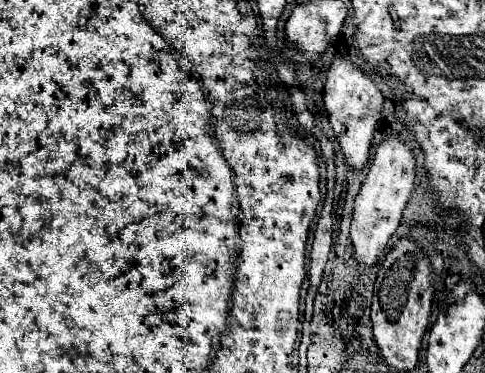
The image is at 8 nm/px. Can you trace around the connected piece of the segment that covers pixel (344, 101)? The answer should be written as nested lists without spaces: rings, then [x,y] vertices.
[[[337,55],[329,67],[327,83],[325,83],[325,109],[329,113],[331,127],[335,129],[337,141],[343,149],[345,161],[353,169],[361,169],[369,161],[369,147],[375,133],[375,127],[381,119],[381,109],[385,97],[381,89],[373,83],[373,79],[359,69],[347,55]]]

